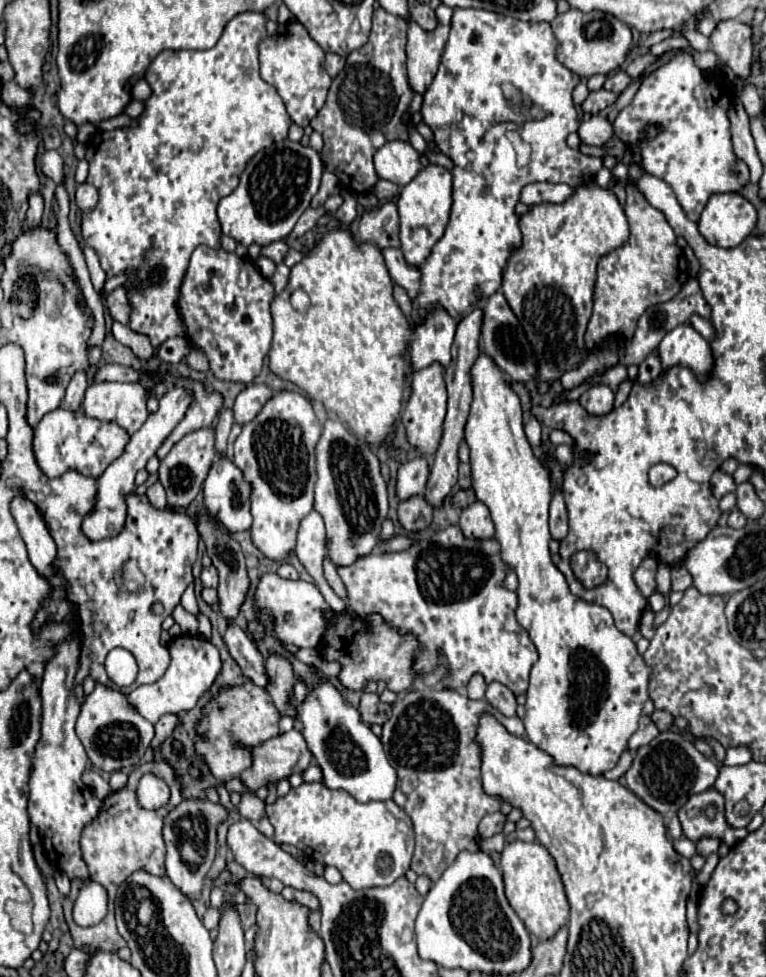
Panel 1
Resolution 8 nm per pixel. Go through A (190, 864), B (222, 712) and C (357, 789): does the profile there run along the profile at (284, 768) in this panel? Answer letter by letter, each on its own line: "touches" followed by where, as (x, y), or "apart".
A: apart
B: touches (252, 753)
C: touches (306, 743)

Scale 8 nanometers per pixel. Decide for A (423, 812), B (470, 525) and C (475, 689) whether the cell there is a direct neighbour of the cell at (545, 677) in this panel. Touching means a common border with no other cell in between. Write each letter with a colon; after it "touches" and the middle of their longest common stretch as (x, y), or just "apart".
A: touches (523, 727)
B: touches (490, 515)
C: apart

